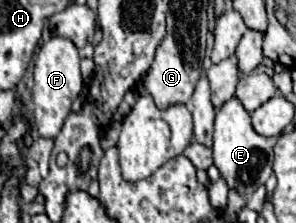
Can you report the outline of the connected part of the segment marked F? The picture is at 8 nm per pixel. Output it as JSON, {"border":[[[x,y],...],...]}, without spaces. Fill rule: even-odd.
{"border":[[[52,36],[48,42],[42,44],[36,58],[36,66],[34,66],[34,86],[32,86],[32,96],[34,96],[34,106],[36,106],[34,124],[40,136],[56,138],[80,90],[82,90],[82,74],[80,74],[78,48],[72,44],[70,38]]]}

